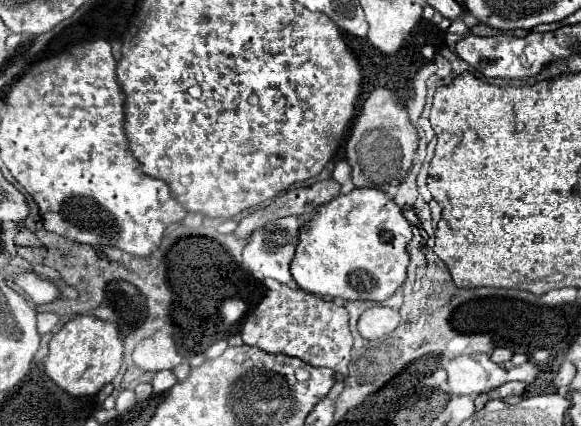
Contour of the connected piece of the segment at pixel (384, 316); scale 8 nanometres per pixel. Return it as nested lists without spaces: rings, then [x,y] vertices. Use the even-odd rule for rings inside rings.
[[[375,305],[359,317],[357,329],[359,329],[359,335],[367,341],[381,339],[383,335],[397,329],[397,311],[385,305]]]

